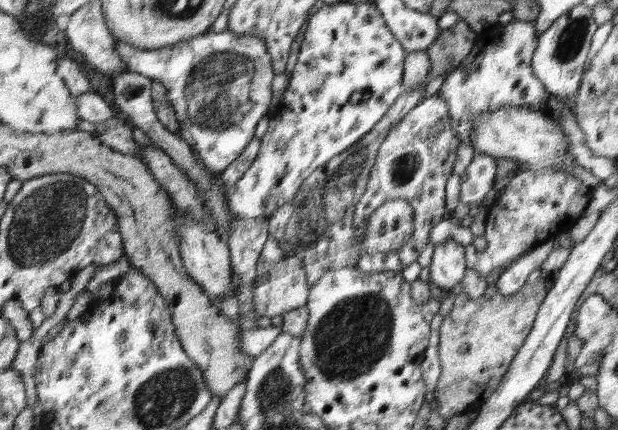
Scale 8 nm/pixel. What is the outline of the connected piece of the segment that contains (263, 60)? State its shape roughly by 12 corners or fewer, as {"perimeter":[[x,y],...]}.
{"perimeter":[[209,30],[165,51],[116,39],[161,82],[204,167],[235,164],[268,114],[267,40]]}

